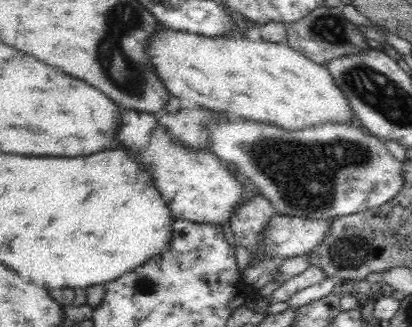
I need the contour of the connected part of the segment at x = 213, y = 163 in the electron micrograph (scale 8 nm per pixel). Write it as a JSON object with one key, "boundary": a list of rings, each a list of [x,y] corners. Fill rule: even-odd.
{"boundary":[[[122,109],[115,141],[112,147],[125,143],[136,157],[139,155],[143,165],[147,165],[154,185],[175,220],[225,227],[231,223],[234,212],[247,200],[246,190],[230,166],[211,150],[194,150],[176,144],[156,122],[153,114]]]}

